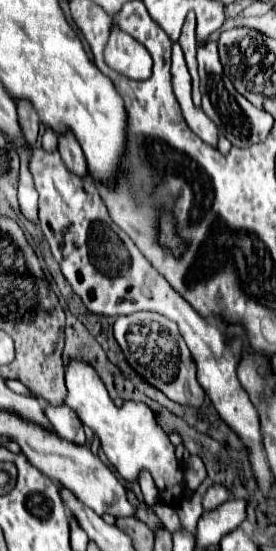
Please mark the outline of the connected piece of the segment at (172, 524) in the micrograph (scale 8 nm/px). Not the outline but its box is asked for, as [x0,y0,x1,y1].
[149,503,182,533]

